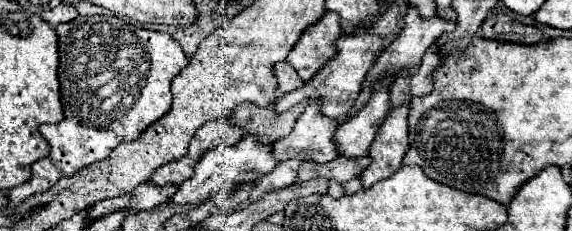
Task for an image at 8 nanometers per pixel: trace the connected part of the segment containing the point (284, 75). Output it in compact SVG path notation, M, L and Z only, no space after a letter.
M277 63L275 77L279 81L279 93L291 93L291 91L303 87L303 81L299 79L297 71L289 63Z

